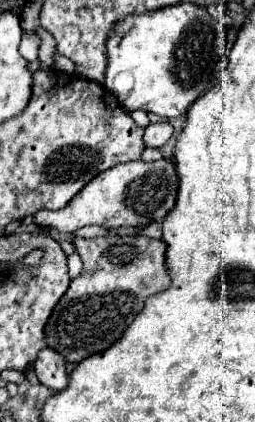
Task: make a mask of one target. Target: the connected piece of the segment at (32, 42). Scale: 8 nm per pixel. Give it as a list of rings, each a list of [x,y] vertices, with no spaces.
[[[25,33],[21,39],[21,55],[27,61],[35,61],[37,59],[37,49],[39,49],[39,37],[35,33]]]

